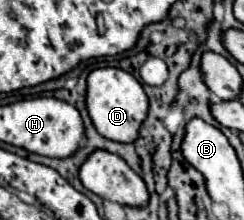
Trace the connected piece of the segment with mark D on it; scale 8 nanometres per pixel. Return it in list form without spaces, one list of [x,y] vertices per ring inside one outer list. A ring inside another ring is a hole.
[[[97,68],[89,72],[85,104],[97,132],[115,142],[133,142],[149,108],[147,96],[137,78],[121,68]]]

